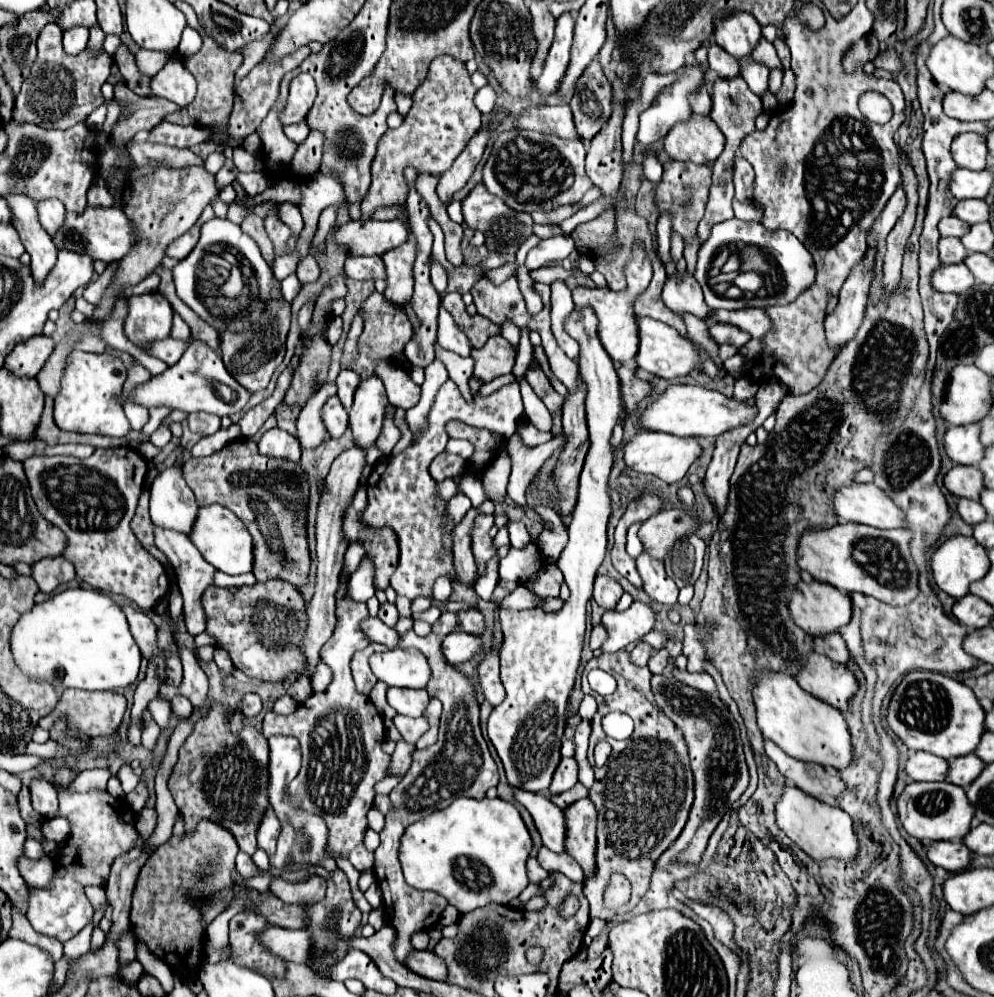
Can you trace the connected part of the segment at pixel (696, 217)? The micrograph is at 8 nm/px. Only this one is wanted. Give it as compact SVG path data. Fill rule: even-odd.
M669 160L663 166L665 172L663 172L663 180L655 190L655 204L659 208L659 214L671 214L671 230L683 238L683 244L689 244L693 242L697 224L705 212L705 204L711 188L711 168L697 166L693 162L677 162L677 160Z

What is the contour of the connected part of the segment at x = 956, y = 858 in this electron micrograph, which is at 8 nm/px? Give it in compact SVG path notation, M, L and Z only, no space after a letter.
M959 840L927 844L927 856L935 866L945 868L947 872L961 872L971 864L971 852Z

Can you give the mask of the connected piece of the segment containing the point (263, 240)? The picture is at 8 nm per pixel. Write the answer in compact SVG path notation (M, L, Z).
M249 212L249 216L241 224L241 230L247 232L259 244L261 254L265 256L265 262L271 266L275 262L275 254L273 254L273 244L271 244L269 236L267 236L267 232L263 228L263 220L259 216L255 216L253 212Z

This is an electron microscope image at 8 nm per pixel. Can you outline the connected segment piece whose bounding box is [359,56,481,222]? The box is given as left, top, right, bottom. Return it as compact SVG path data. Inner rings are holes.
M439 56L429 66L429 76L413 94L413 106L403 124L395 130L387 130L377 144L377 156L371 164L373 182L367 196L361 202L361 222L369 220L377 208L405 204L409 184L405 180L405 168L417 170L417 174L441 176L451 168L453 160L463 152L467 140L481 128L481 112L473 98L477 88L471 84L471 76L463 62L451 56Z

